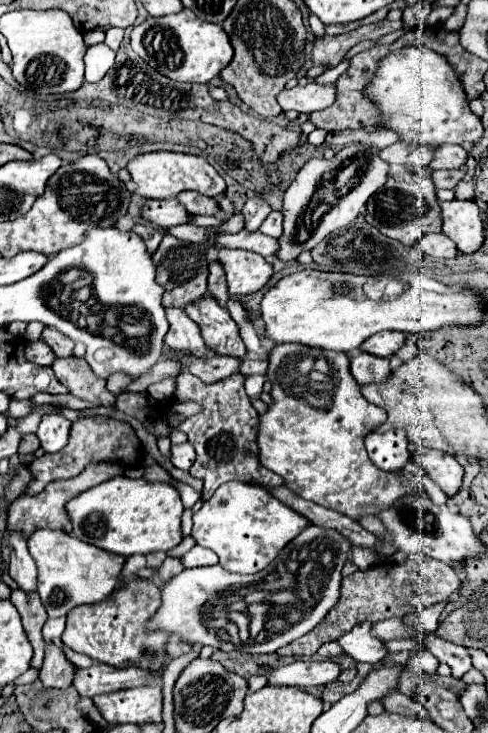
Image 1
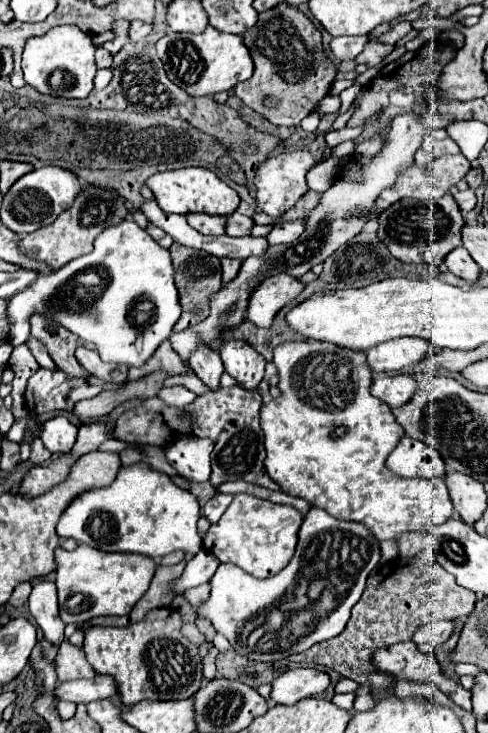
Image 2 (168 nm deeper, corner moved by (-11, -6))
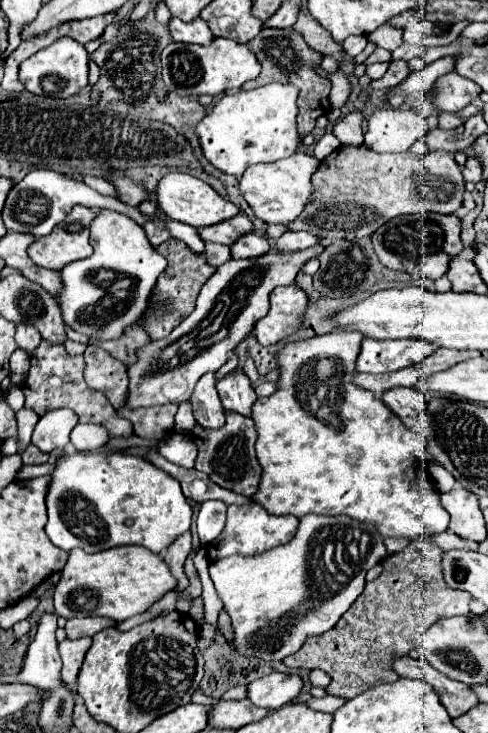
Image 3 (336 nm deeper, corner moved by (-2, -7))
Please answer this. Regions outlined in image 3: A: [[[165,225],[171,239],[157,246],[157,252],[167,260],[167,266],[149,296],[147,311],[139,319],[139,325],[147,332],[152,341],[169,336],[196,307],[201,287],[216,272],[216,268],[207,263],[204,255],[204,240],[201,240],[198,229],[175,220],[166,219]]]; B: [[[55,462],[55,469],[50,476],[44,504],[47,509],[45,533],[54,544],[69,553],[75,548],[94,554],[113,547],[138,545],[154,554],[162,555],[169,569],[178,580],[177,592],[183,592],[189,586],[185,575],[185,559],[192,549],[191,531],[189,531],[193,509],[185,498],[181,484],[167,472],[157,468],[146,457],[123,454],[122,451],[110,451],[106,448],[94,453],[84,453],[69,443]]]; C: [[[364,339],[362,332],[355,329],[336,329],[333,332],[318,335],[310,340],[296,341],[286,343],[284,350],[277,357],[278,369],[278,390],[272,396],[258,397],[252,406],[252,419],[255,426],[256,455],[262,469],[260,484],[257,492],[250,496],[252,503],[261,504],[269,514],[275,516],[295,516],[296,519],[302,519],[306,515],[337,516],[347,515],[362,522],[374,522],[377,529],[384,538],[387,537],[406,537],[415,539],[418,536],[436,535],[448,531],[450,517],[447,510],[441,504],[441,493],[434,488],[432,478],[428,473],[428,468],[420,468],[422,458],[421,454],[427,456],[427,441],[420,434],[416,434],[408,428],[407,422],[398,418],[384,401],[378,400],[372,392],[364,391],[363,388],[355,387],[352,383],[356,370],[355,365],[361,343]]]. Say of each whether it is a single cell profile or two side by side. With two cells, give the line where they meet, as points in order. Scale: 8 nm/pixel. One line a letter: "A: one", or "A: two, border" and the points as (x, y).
A: two, border (171, 237), (180, 239), (194, 253), (203, 255)
B: two, border (188, 531), (181, 533), (162, 554)
C: one

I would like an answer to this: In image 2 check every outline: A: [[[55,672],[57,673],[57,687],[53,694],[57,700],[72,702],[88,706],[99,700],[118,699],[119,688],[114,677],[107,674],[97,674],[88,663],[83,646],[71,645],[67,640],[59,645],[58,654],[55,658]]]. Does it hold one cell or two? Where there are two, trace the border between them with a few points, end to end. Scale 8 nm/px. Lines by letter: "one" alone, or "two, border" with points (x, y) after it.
A: two, border (96, 673), (93, 677), (76, 678), (57, 684)

